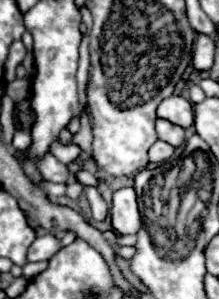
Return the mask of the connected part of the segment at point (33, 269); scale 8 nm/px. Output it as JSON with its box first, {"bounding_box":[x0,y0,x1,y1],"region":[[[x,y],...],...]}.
{"bounding_box":[22,262,48,280],"region":[[[48,262],[26,264],[26,266],[22,268],[22,278],[26,278],[26,280],[32,280],[32,278],[34,278],[34,276],[38,276],[42,270],[46,270],[46,266],[48,266]]]}

